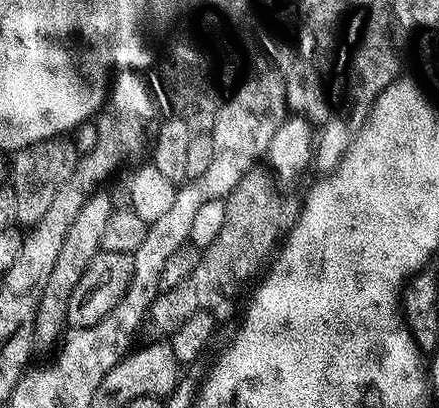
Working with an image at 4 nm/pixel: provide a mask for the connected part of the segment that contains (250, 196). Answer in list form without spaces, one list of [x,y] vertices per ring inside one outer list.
[[[259,165],[252,167],[227,194],[225,225],[221,234],[213,240],[213,245],[202,248],[193,273],[189,273],[185,281],[173,285],[173,289],[160,291],[153,301],[147,319],[152,329],[159,334],[156,336],[170,337],[177,329],[181,329],[181,325],[185,325],[185,321],[189,321],[189,317],[193,317],[193,313],[214,312],[215,307],[221,306],[226,299],[233,298],[251,278],[254,280],[276,250],[285,231],[283,203],[279,200],[280,184],[270,170],[262,171],[261,168]]]

